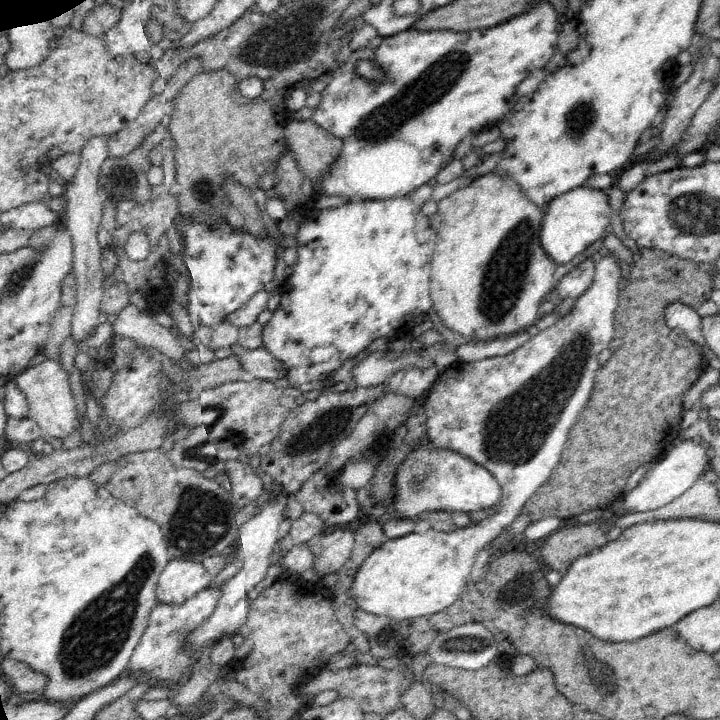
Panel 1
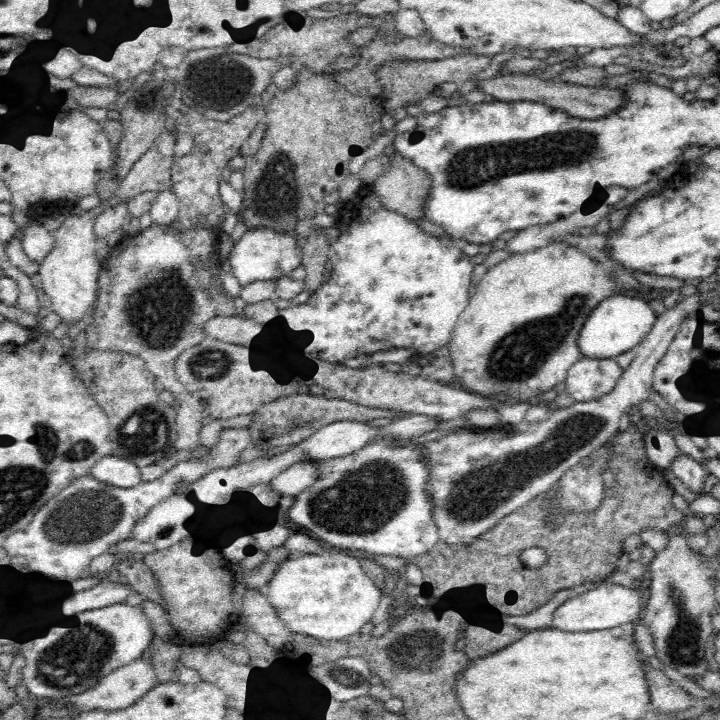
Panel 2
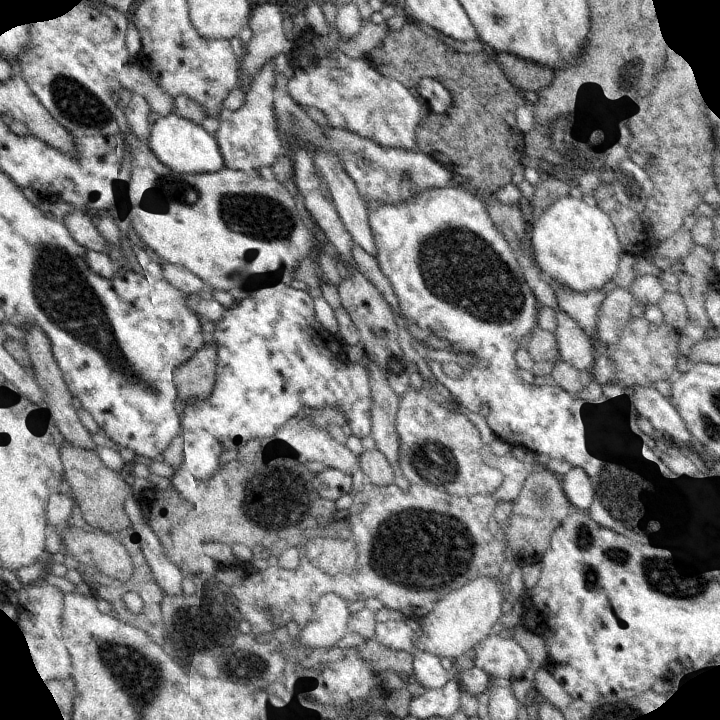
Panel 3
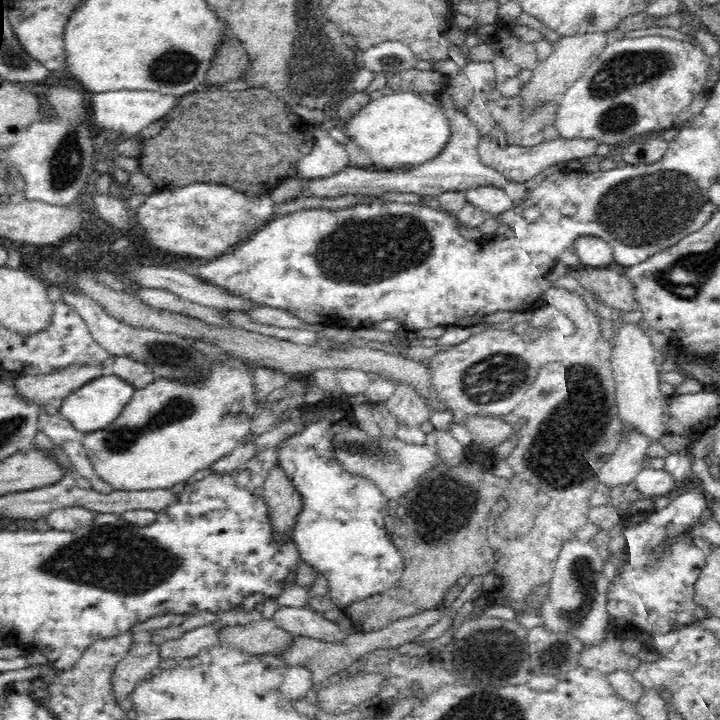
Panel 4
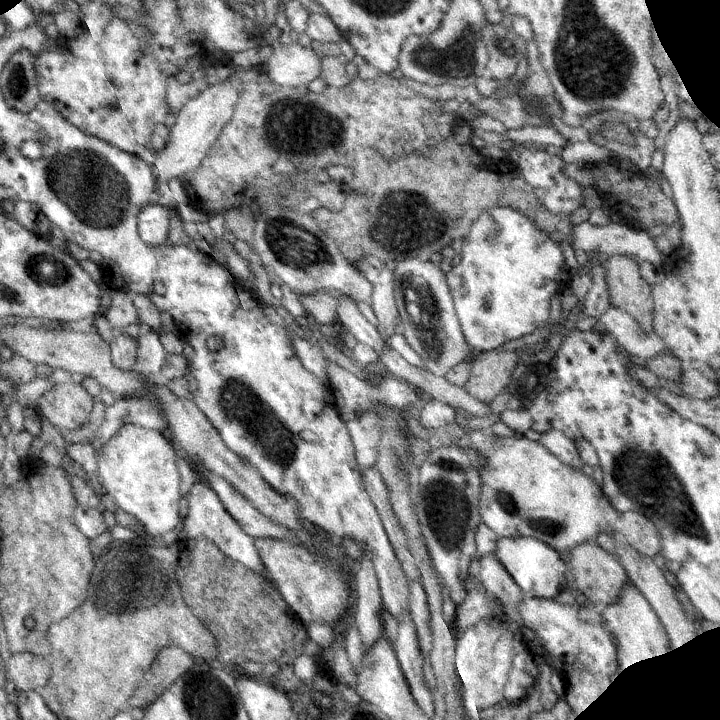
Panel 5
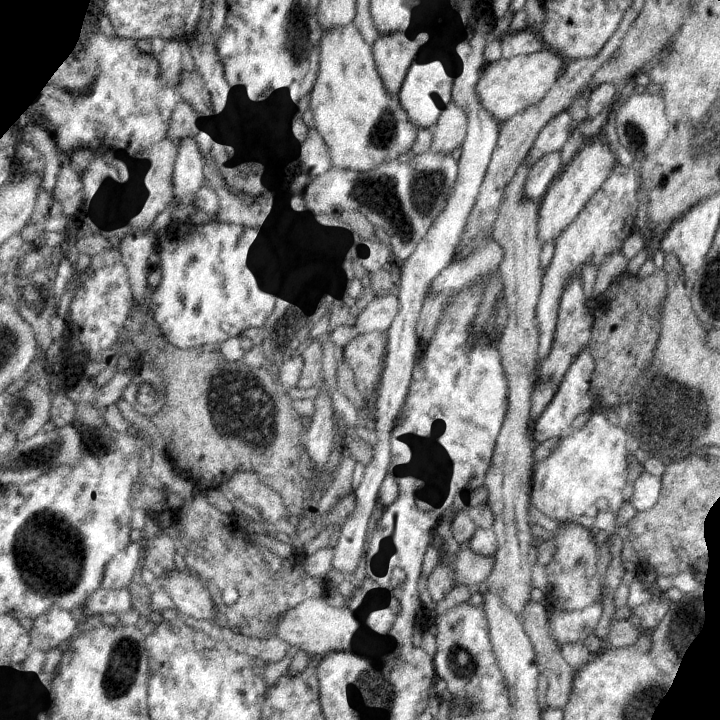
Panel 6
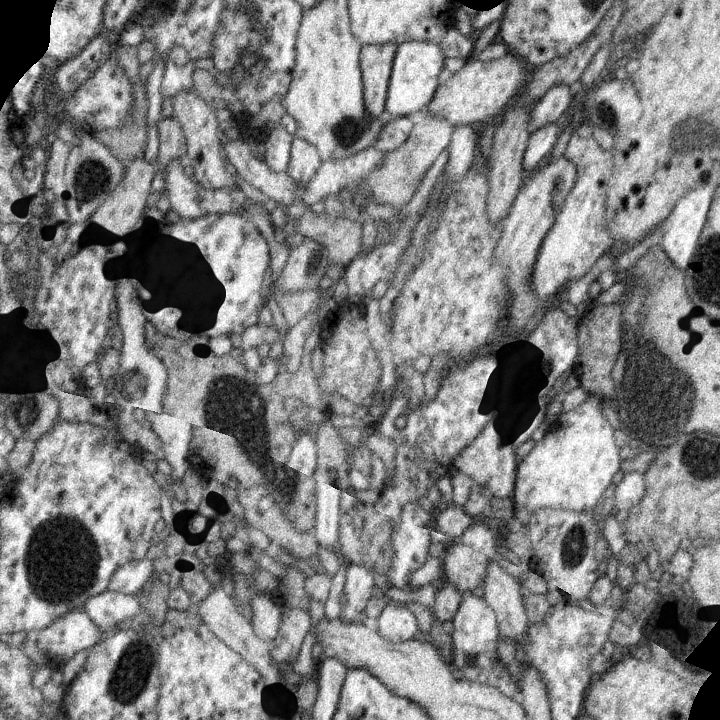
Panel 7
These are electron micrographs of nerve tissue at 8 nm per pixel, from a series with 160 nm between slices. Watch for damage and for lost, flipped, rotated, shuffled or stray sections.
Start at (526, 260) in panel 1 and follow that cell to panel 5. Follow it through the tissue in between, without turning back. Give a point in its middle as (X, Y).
(527, 492)

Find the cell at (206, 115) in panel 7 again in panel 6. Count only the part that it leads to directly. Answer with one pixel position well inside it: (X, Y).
(193, 91)

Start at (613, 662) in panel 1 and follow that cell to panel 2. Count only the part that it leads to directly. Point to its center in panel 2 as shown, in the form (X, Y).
(418, 660)

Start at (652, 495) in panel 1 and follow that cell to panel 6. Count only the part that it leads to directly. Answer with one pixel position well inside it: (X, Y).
(690, 238)

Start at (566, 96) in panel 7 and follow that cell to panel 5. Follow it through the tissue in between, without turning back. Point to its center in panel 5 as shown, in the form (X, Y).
(420, 610)

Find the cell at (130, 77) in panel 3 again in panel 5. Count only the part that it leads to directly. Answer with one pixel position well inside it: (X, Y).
(497, 581)

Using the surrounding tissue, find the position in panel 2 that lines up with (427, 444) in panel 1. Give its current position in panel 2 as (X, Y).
(385, 479)

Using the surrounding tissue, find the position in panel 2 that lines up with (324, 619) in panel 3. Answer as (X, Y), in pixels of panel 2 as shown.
(148, 185)

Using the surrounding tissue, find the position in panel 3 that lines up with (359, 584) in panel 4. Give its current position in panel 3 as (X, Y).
(186, 493)

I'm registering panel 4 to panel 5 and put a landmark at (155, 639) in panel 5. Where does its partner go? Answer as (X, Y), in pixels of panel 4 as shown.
(244, 51)

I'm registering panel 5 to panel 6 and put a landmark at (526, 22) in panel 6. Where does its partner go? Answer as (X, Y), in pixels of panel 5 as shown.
(530, 684)

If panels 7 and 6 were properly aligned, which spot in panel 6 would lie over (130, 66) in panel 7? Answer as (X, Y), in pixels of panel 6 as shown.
(145, 72)

